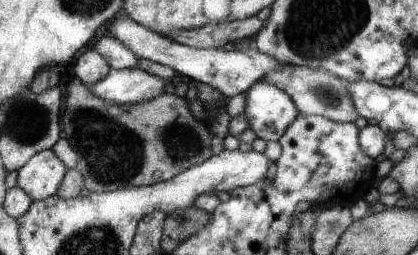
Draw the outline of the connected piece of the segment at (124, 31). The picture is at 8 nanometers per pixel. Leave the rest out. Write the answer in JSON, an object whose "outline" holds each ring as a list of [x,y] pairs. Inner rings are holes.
{"outline":[[[114,17],[106,30],[107,34],[122,41],[139,59],[148,59],[161,65],[168,65],[178,73],[179,79],[204,82],[204,84],[217,88],[227,98],[247,91],[255,82],[262,80],[266,73],[280,68],[280,65],[288,66],[276,57],[258,51],[254,46],[247,49],[233,48],[231,51],[192,48],[176,42],[168,35],[162,35],[146,28],[129,17]]]}

